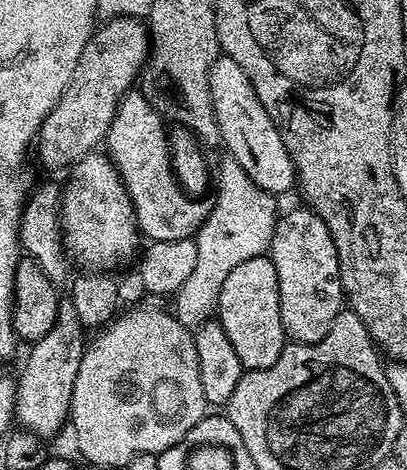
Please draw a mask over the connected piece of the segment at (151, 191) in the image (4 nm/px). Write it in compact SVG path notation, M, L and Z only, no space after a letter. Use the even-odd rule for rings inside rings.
M139 90L128 92L120 101L106 137L106 152L124 179L136 211L136 225L149 241L174 242L195 237L208 216L209 201L193 198L181 188L171 164L169 129L164 128L163 118Z

